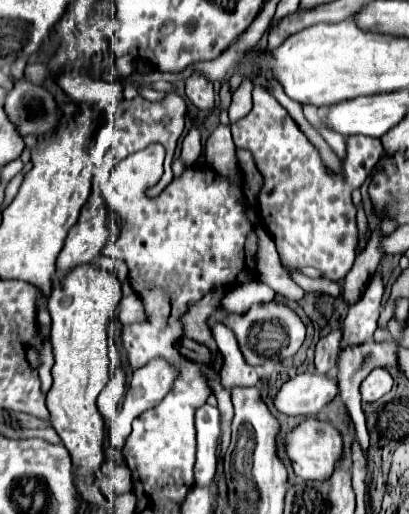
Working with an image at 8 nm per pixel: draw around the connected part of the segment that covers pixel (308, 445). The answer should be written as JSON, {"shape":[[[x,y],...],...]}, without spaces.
{"shape":[[[312,417],[312,419],[306,419],[304,423],[300,423],[292,433],[288,433],[286,453],[292,459],[292,467],[298,477],[310,479],[310,481],[324,481],[324,479],[332,477],[332,471],[334,471],[338,459],[342,459],[344,441],[342,441],[340,431],[336,427],[332,427],[332,423]]]}

